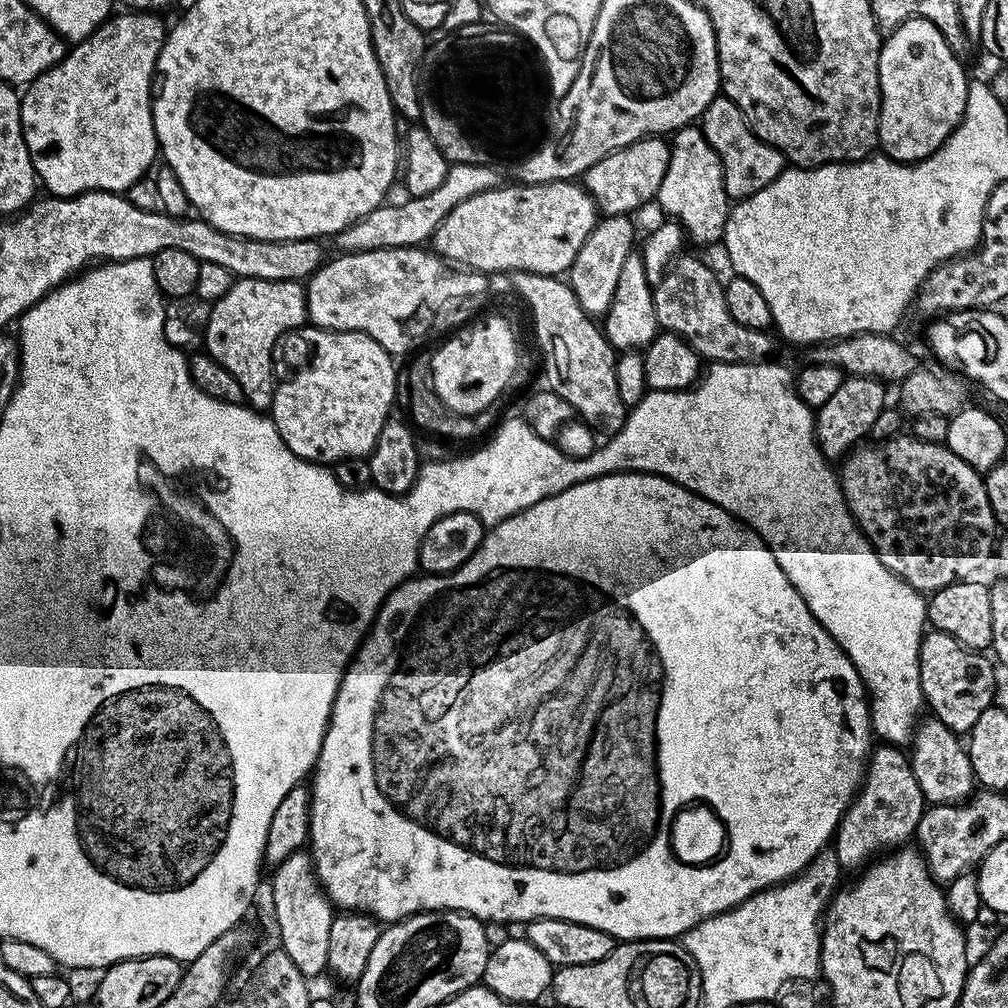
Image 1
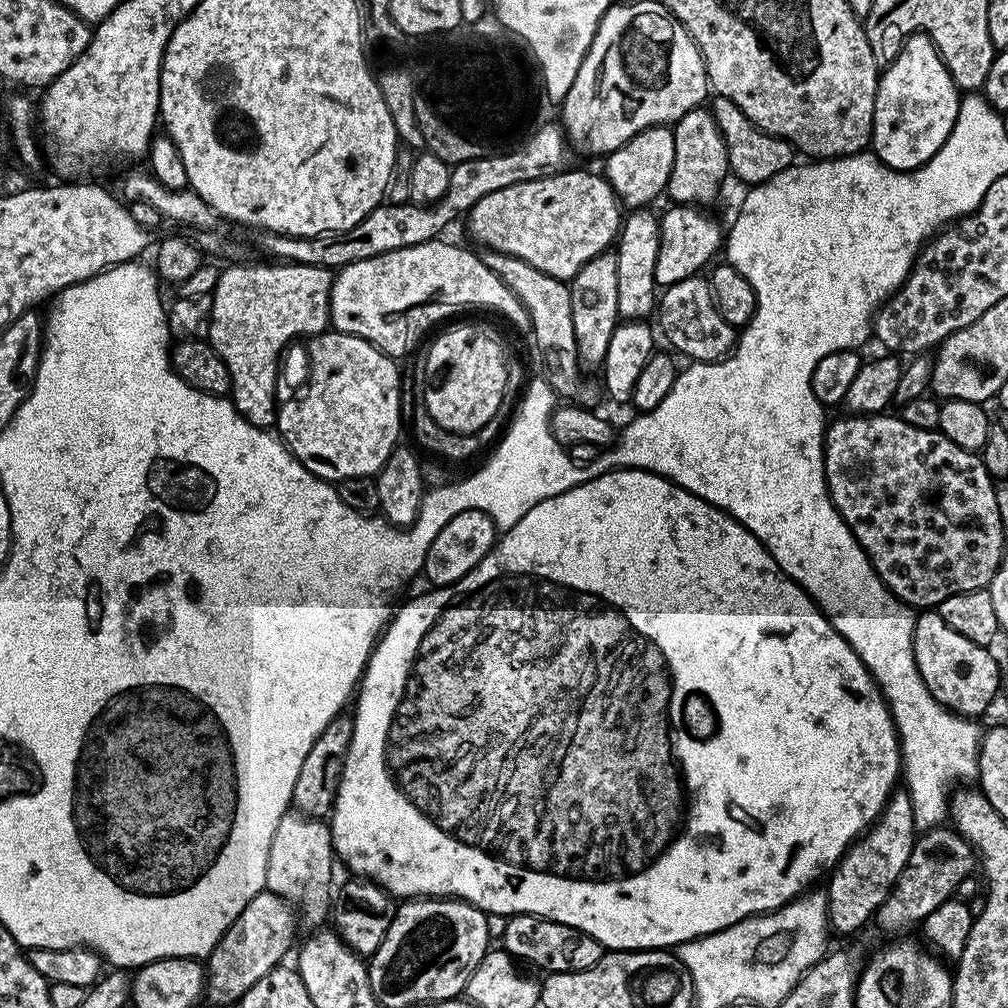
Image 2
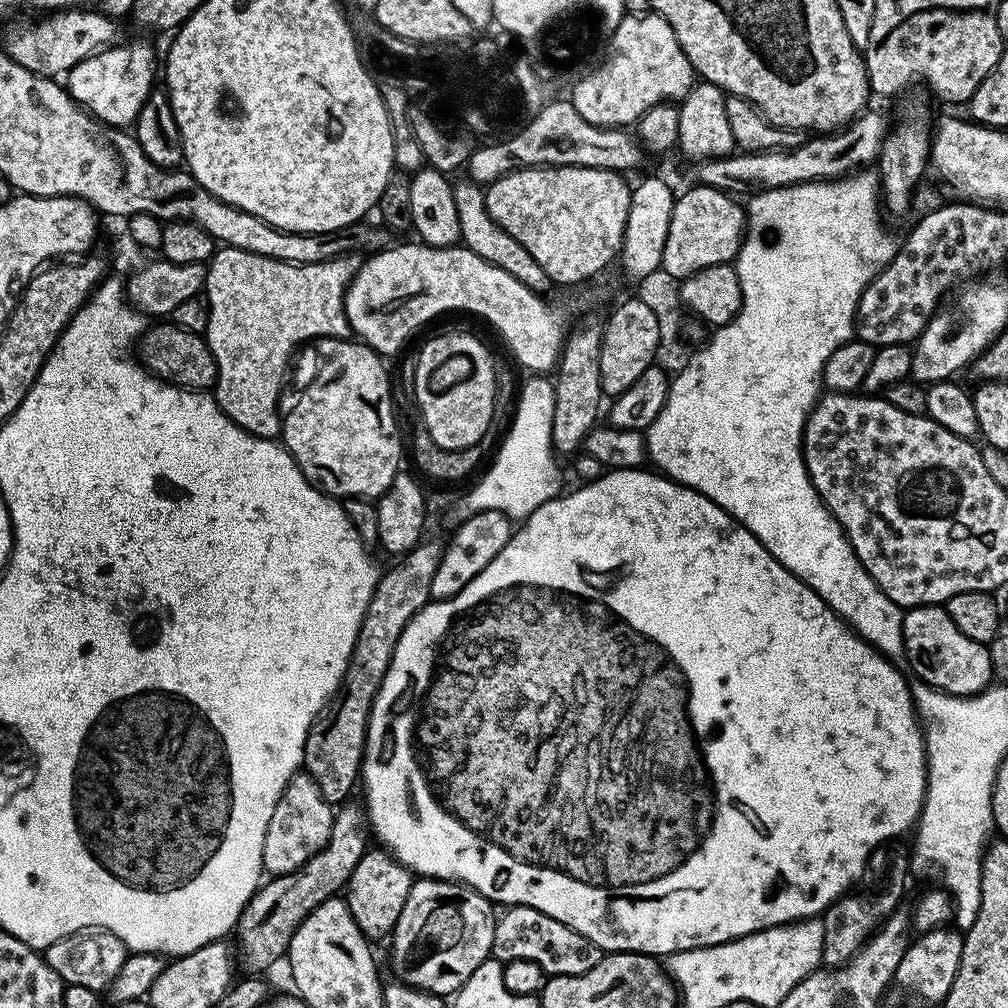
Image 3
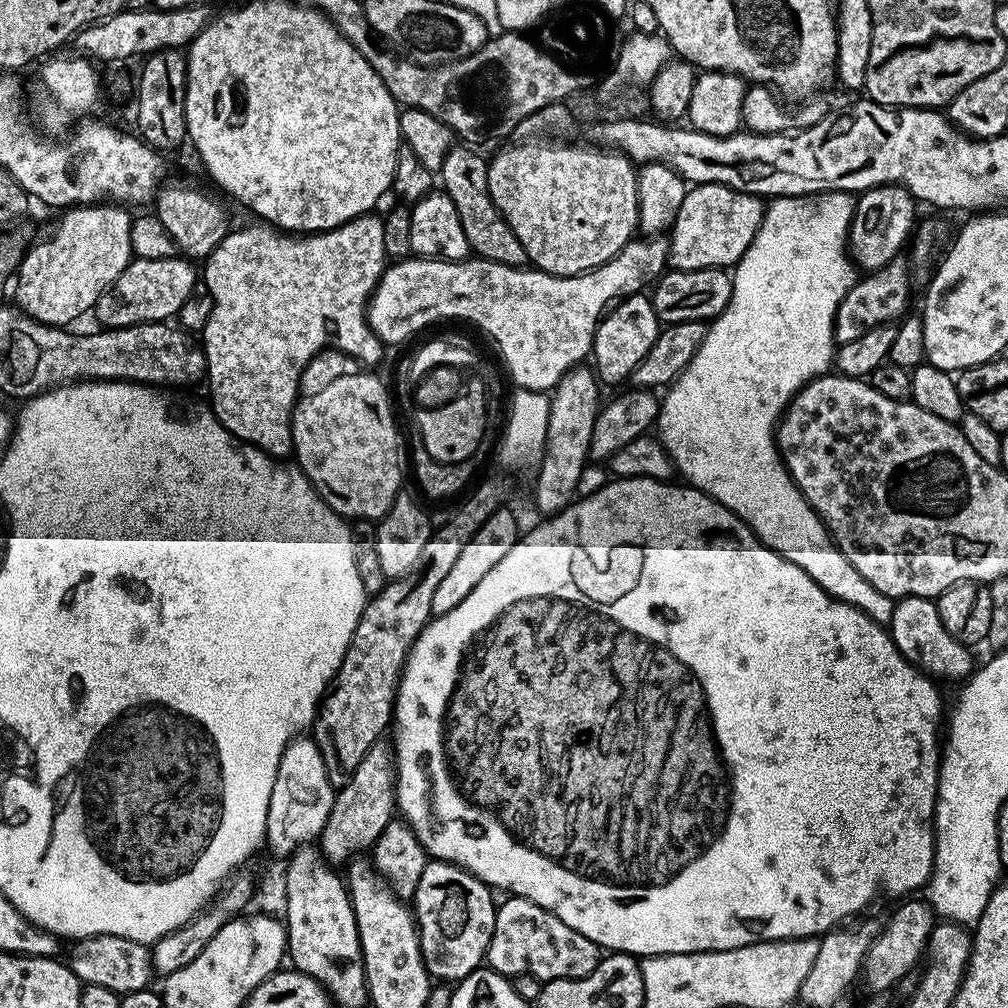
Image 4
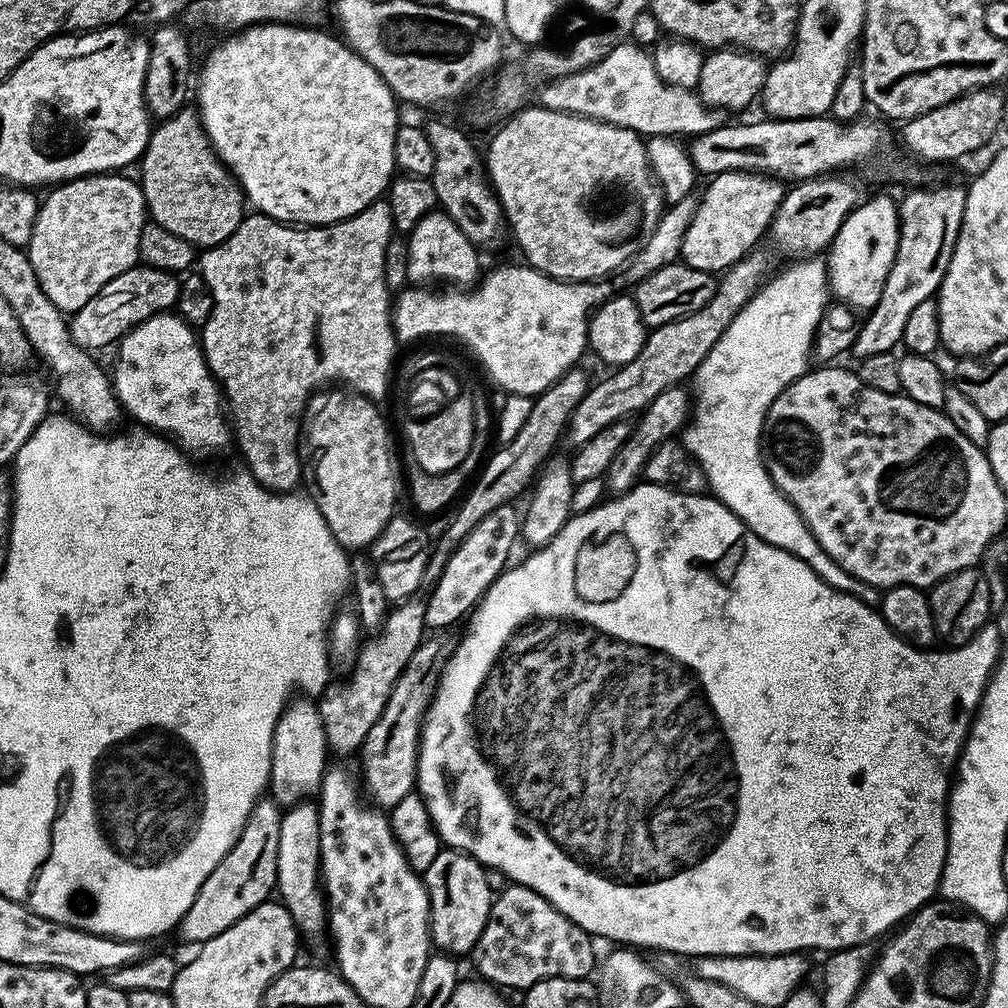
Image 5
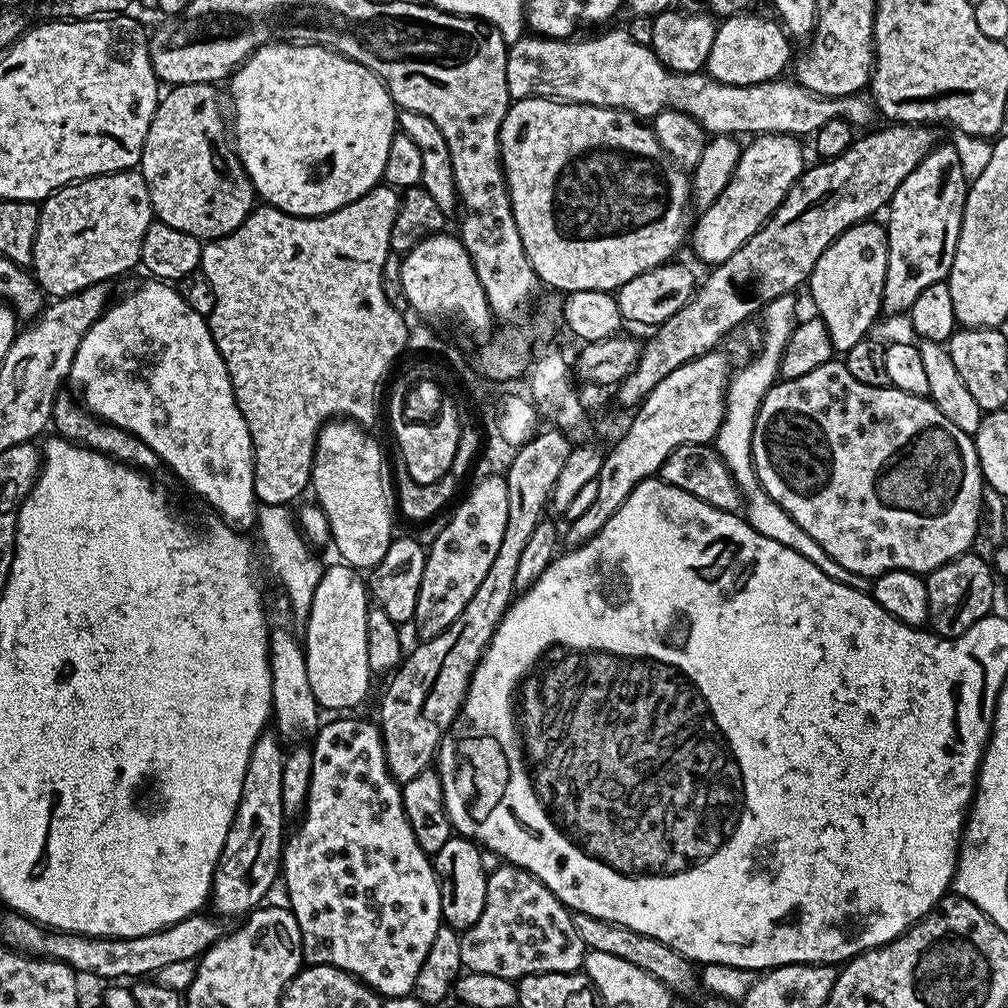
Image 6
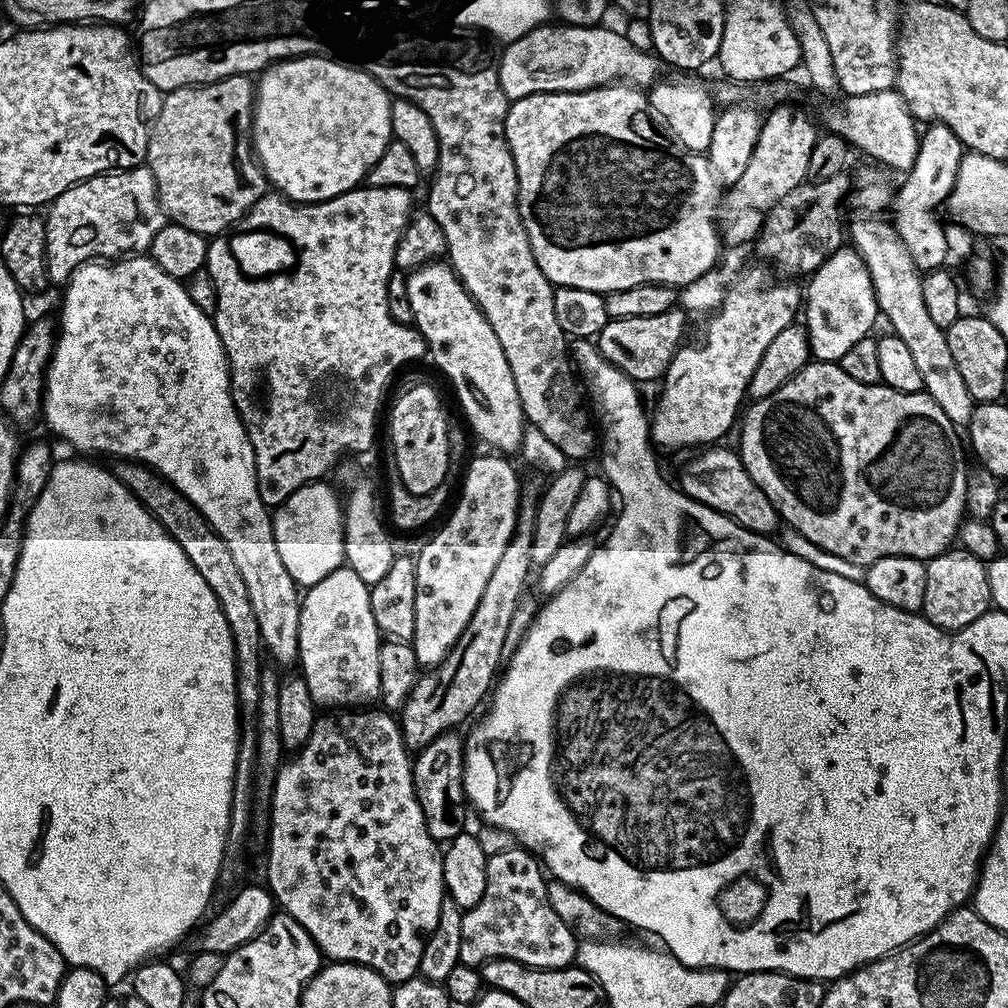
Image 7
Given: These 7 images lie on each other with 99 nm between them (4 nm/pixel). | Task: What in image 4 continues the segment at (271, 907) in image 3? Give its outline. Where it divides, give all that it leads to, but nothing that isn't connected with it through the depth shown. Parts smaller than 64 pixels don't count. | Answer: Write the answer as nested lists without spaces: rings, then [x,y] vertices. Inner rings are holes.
[[[377,742],[368,751],[366,758],[358,762],[354,778],[350,778],[350,782],[337,791],[326,826],[318,837],[319,851],[329,865],[347,865],[357,854],[367,853],[371,849],[378,834],[382,834],[382,830],[386,830],[386,826],[394,819],[396,811],[394,752],[387,743]]]

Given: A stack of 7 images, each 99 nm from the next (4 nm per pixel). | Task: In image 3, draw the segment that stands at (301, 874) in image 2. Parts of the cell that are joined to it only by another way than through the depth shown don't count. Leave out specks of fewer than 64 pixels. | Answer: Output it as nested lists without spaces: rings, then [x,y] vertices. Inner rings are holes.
[[[293,776],[282,798],[278,798],[274,814],[270,814],[270,826],[266,826],[266,838],[262,842],[264,872],[273,877],[285,876],[301,868],[311,856],[317,856],[330,838],[333,815],[333,805],[328,804],[326,798],[322,798],[311,776]]]

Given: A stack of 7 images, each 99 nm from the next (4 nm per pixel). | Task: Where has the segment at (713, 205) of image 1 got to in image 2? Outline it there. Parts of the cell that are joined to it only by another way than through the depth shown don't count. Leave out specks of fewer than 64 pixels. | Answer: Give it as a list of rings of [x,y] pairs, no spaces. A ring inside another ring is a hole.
[[[703,107],[687,112],[672,128],[674,134],[674,170],[668,179],[667,195],[673,196],[677,205],[708,206],[720,192],[724,175],[729,175],[726,142]]]

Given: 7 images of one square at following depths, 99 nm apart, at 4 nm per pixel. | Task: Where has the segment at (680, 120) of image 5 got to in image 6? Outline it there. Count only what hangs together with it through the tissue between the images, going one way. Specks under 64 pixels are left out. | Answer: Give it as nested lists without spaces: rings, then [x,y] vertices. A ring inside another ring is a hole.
[[[626,30],[604,32],[601,36],[590,37],[589,40],[576,39],[525,34],[514,41],[508,49],[506,58],[506,86],[509,97],[513,101],[518,101],[528,96],[546,96],[550,100],[563,100],[565,104],[593,104],[599,108],[618,108],[632,113],[637,118],[654,118],[659,112],[673,108],[690,114],[690,118],[699,122],[705,133],[712,136],[739,137],[740,132],[784,132],[787,136],[805,138],[804,136],[811,137],[831,120],[843,118],[849,124],[859,126],[871,122],[872,112],[874,116],[873,105],[867,99],[864,101],[863,95],[839,98],[819,96],[806,90],[792,78],[777,78],[754,86],[726,86],[726,82],[718,82],[704,70],[675,72],[652,53],[649,45],[634,42],[634,38]]]

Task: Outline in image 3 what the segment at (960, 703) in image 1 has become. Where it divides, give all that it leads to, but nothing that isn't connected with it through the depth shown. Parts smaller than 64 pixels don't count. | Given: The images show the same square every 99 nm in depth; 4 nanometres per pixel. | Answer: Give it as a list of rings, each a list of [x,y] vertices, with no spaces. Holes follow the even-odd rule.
[[[923,604],[917,608],[910,608],[904,612],[904,655],[912,667],[911,675],[921,684],[928,684],[937,692],[944,692],[947,696],[974,698],[979,692],[993,683],[991,656],[989,645],[974,642],[974,638],[966,638],[958,626],[954,626],[954,618],[950,618],[947,607],[938,604]]]

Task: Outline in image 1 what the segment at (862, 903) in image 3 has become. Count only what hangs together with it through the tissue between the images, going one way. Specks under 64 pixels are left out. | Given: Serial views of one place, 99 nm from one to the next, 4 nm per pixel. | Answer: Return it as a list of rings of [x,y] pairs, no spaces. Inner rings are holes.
[[[887,742],[877,745],[877,748],[875,745],[871,749],[860,790],[836,828],[834,847],[840,867],[844,870],[863,869],[889,850],[907,845],[915,837],[916,827],[926,807],[922,786],[918,786],[918,778],[914,778],[905,749]]]

